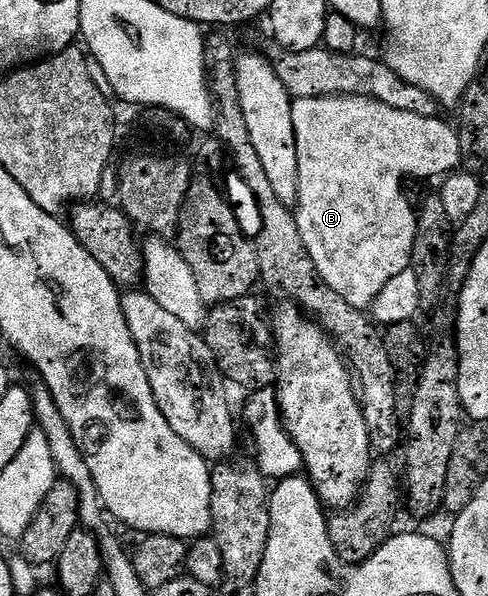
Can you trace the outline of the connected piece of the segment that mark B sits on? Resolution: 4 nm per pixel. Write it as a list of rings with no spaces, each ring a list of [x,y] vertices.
[[[307,97],[296,98],[291,111],[291,123],[295,123],[295,147],[299,151],[299,199],[295,206],[295,214],[298,221],[299,233],[303,237],[303,243],[314,261],[319,275],[329,284],[333,291],[338,292],[343,299],[356,309],[368,310],[383,287],[395,279],[404,269],[410,268],[413,260],[413,244],[415,243],[415,231],[417,230],[417,214],[414,206],[409,206],[405,193],[401,190],[401,184],[405,177],[437,177],[448,175],[462,168],[461,144],[459,132],[453,129],[447,122],[441,121],[440,116],[424,117],[415,115],[411,111],[395,111],[395,107],[387,107],[378,101],[372,101],[366,97],[322,97],[310,99]]]

